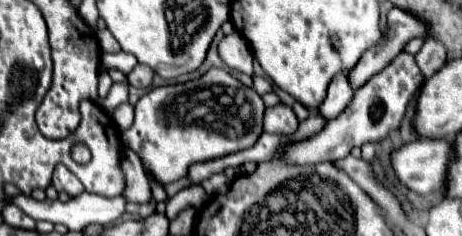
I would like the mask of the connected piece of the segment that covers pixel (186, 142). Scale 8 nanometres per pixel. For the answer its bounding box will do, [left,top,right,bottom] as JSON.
[121,68,263,184]

